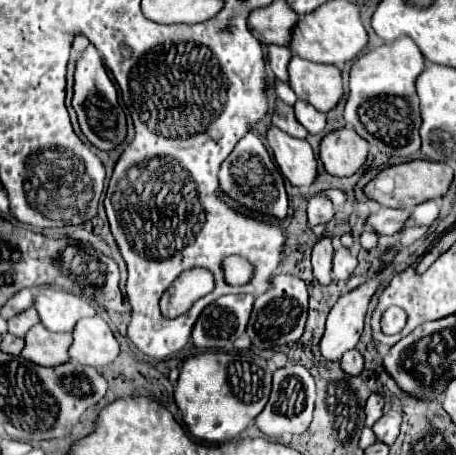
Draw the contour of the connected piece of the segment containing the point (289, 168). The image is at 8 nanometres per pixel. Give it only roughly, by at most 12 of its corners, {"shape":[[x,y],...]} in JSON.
{"shape":[[268,127],[266,139],[282,175],[310,187],[318,163],[308,141]]}

